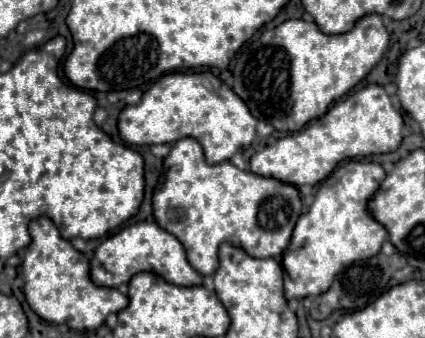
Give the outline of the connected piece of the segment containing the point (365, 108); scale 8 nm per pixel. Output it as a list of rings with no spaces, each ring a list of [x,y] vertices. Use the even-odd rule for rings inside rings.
[[[366,85],[340,99],[324,117],[310,121],[302,131],[290,133],[276,145],[268,145],[254,153],[250,159],[250,171],[262,177],[274,177],[292,183],[296,187],[316,185],[326,179],[344,159],[396,151],[404,137],[402,129],[404,117],[394,109],[384,87]]]

